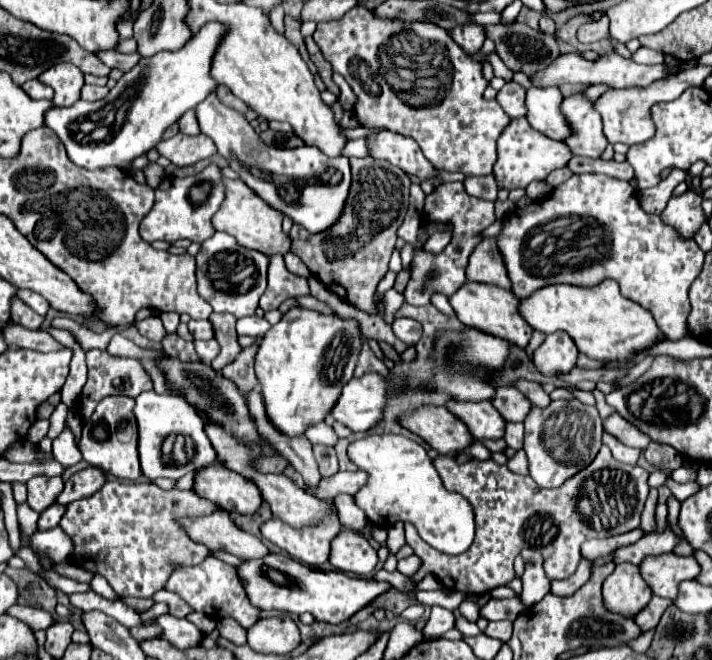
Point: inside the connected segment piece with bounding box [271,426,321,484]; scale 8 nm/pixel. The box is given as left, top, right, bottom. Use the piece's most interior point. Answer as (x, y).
(298, 451)

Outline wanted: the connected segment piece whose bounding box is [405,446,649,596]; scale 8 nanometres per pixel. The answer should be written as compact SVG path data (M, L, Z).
M601 446L595 460L559 488L539 488L529 474L513 474L507 466L499 466L491 458L473 458L463 464L455 464L453 458L437 458L435 468L445 488L461 494L473 506L475 540L469 550L451 556L431 548L421 540L415 526L405 524L407 544L423 560L423 566L413 580L419 582L425 574L435 574L447 590L473 596L487 594L517 578L513 562L525 548L543 556L547 578L569 578L581 560L579 552L585 540L625 534L639 526L649 492L649 472L639 466L617 462L607 446Z

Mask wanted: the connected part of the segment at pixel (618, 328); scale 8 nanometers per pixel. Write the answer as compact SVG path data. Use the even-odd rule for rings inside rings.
M605 280L593 290L567 284L545 286L521 300L519 310L531 328L545 334L565 330L575 340L579 352L601 362L627 364L637 354L649 352L657 342L665 340L665 334L657 328L653 314L633 300L623 298L615 280Z

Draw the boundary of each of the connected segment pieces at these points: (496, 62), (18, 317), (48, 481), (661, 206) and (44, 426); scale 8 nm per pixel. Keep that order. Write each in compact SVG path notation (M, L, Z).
M477 52L477 54L475 54L475 58L477 58L477 60L489 60L489 62L493 64L493 68L495 68L495 76L501 76L501 78L505 78L507 82L511 82L511 78L513 78L513 70L509 70L509 68L501 62L501 58L499 58L495 52L493 52L493 54L489 54L487 58L481 58L481 56L479 56L479 52Z
M13 298L13 304L11 304L11 320L15 324L21 324L29 330L39 330L39 326L43 324L45 316L29 310L29 306L25 306L19 298Z
M37 476L37 478L31 478L27 482L27 490L29 490L29 498L27 498L27 504L35 510L35 512L41 512L45 510L47 506L51 506L57 498L57 494L63 490L63 480L59 476Z
M671 170L671 174L661 180L657 186L653 188L647 188L647 190L639 190L639 202L641 202L641 208L649 214L661 214L665 210L665 204L669 202L669 196L673 192L673 188L683 182L687 176L685 170Z
M37 420L37 422L29 428L27 440L33 442L33 444L39 444L39 440L47 434L47 430L49 430L49 422L45 422L45 420Z

